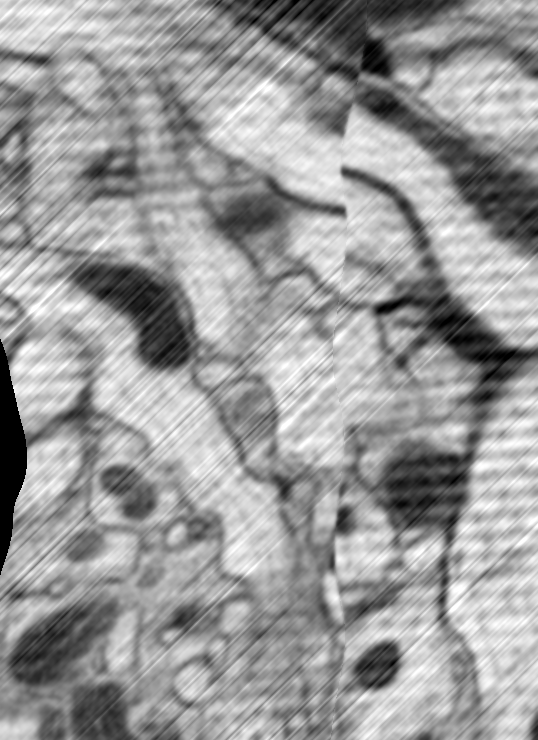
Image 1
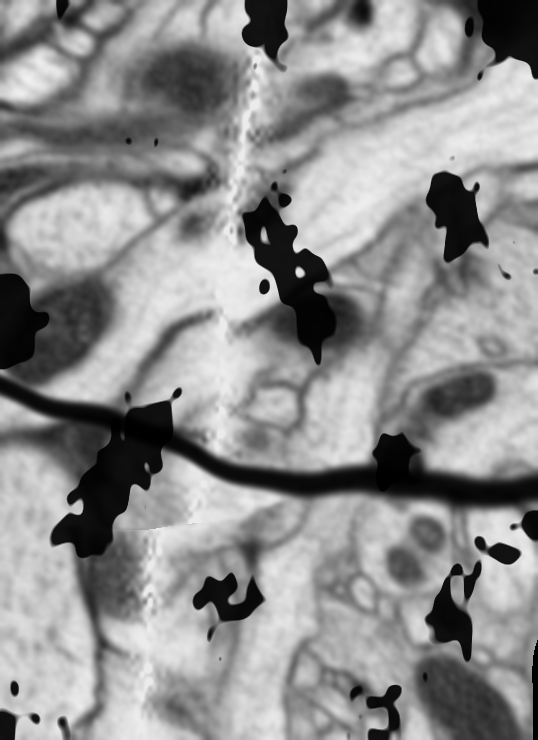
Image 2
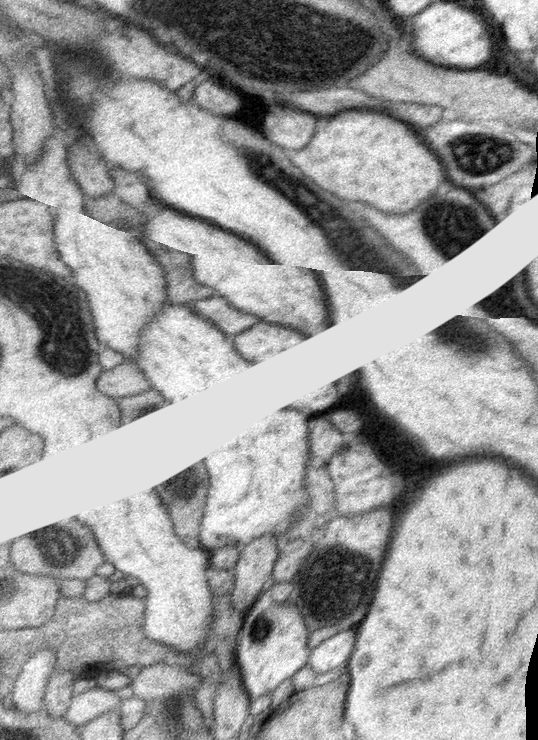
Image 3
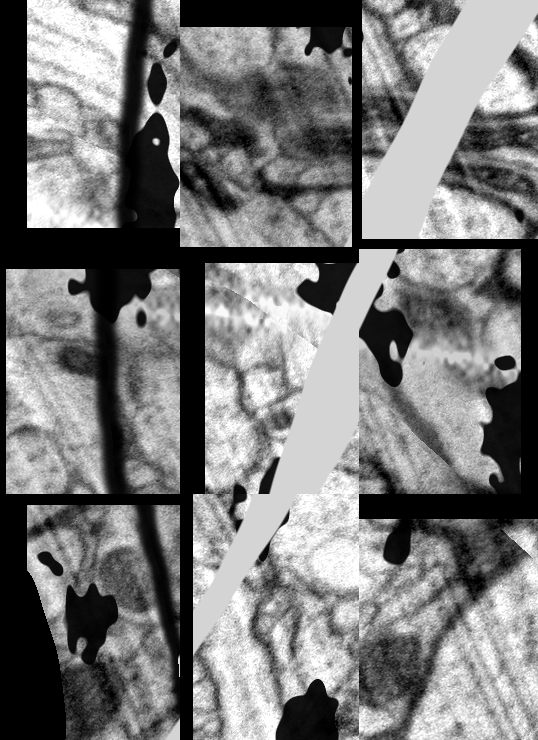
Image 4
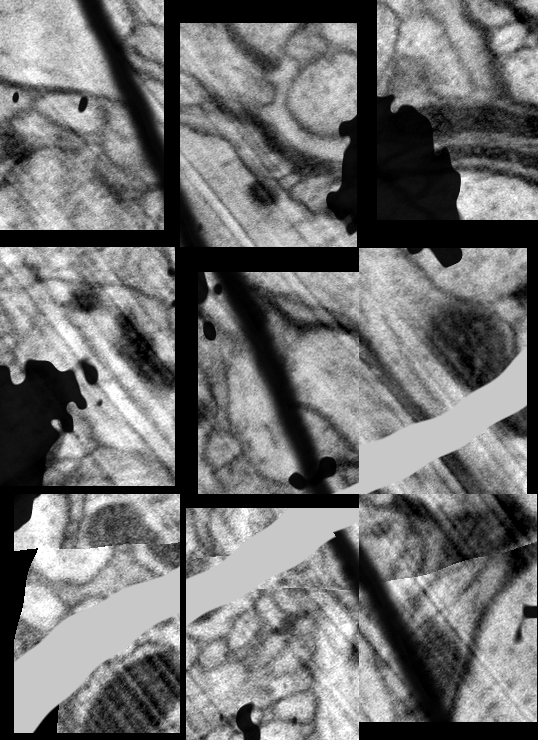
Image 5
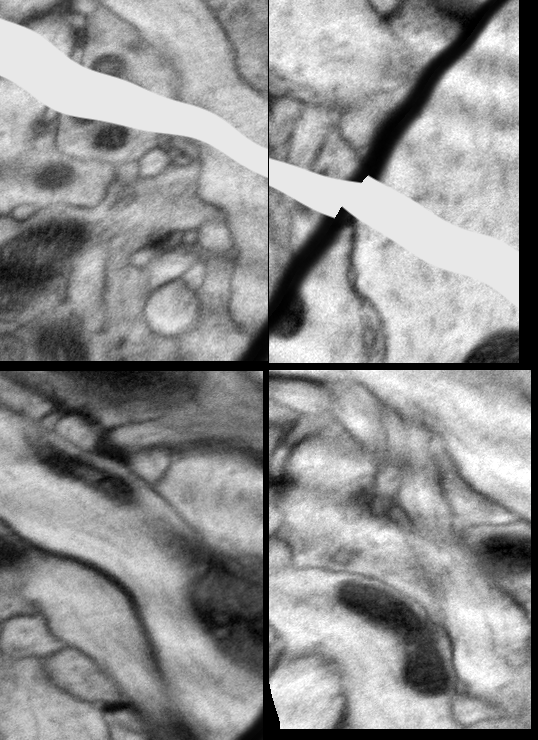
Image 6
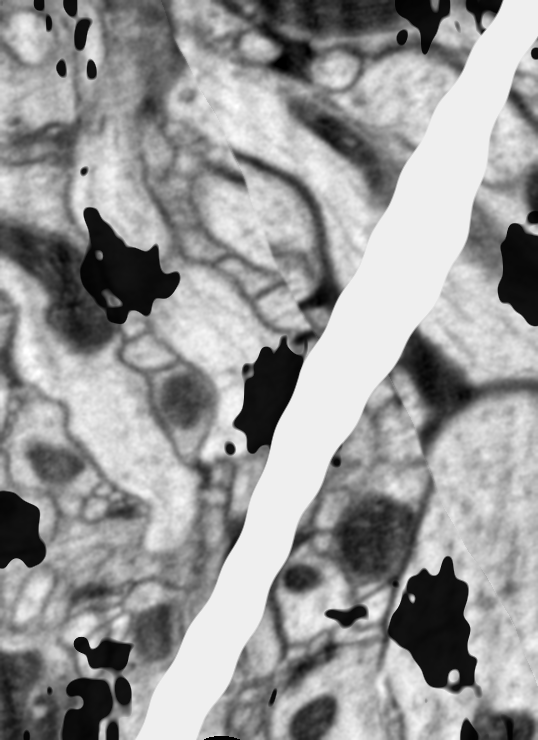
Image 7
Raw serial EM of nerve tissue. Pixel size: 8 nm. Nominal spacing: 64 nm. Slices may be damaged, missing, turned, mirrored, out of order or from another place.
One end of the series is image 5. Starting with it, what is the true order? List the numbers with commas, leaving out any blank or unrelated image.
5, 4, 2, 6, 1, 3, 7

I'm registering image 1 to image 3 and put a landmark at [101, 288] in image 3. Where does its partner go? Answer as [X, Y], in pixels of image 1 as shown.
[191, 280]

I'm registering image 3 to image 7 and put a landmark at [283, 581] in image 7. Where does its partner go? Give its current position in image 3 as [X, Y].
[248, 638]

